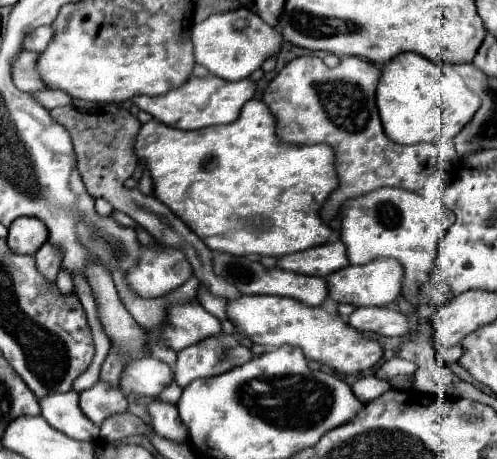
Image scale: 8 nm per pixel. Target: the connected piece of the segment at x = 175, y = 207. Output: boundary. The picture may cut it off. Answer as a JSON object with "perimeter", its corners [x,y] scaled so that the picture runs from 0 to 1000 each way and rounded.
{"perimeter":[[[499,218],[487,235],[487,248],[475,266],[467,270],[455,270],[455,275],[423,275],[423,279],[410,279],[410,283],[386,283],[386,288],[374,288],[374,283],[354,283],[354,279],[342,279],[318,261],[302,261],[298,270],[290,270],[270,305],[270,336],[278,349],[290,353],[290,362],[298,366],[302,383],[306,383],[306,401],[310,401],[310,431],[318,431],[322,440],[330,440],[386,505],[394,505],[410,532],[423,540],[423,545],[439,545],[439,549],[459,549],[467,558],[503,558],[503,553],[519,553],[519,558],[571,558],[571,553],[588,553],[588,549],[604,549],[604,545],[616,545],[616,540],[628,540],[628,536],[644,536],[644,532],[656,532],[676,505],[668,497],[660,497],[644,471],[640,471],[640,458],[648,453],[648,440],[660,431],[660,423],[680,405],[680,383],[676,383],[676,370],[672,370],[672,331],[664,318],[652,318],[652,314],[636,314],[636,318],[596,318],[596,314],[567,314],[555,292],[551,292],[551,279],[555,279],[555,257],[547,253],[547,244],[539,240],[539,231],[527,222],[527,218]]]}

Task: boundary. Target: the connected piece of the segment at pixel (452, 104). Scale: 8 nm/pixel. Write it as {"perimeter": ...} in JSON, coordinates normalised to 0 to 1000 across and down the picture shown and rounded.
{"perimeter":[[[809,113],[769,144],[769,166],[757,192],[757,231],[769,257],[777,296],[801,314],[841,314],[909,305],[966,235],[966,214],[946,200],[913,153],[841,122]]]}

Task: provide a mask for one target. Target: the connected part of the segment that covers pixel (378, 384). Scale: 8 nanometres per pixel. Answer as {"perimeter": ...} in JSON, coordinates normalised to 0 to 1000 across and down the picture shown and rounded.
{"perimeter":[[[740,815],[740,819],[722,824],[708,841],[716,867],[724,876],[744,876],[761,863],[769,863],[777,850],[785,850],[785,837],[777,828],[765,828],[757,824],[753,815]]]}

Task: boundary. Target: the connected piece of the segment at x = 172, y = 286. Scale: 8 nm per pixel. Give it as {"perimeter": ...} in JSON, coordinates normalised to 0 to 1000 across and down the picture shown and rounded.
{"perimeter":[[[318,536],[290,540],[282,571],[258,588],[258,623],[286,649],[330,645],[366,623],[386,601],[386,584],[366,545]]]}

